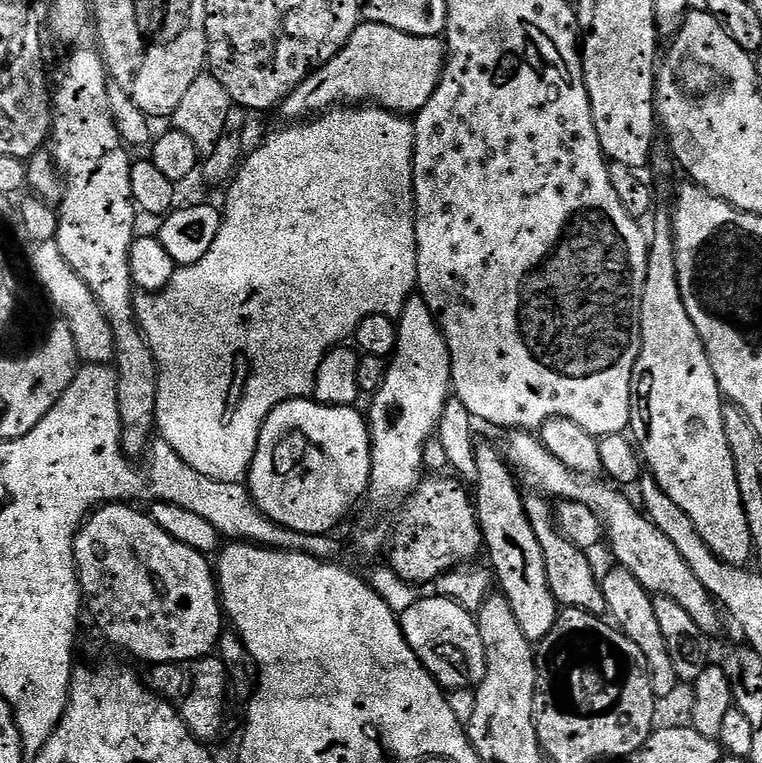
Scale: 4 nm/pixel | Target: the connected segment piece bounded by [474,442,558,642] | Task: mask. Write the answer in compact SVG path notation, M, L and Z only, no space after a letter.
M477 443L478 478L474 485L476 520L480 523L480 533L484 535L486 556L488 552L492 559L490 568L498 588L500 584L499 591L508 600L522 634L530 641L539 642L550 634L554 626L558 603L548 585L542 546L528 521L524 496L509 465L501 457L500 460L490 445Z

